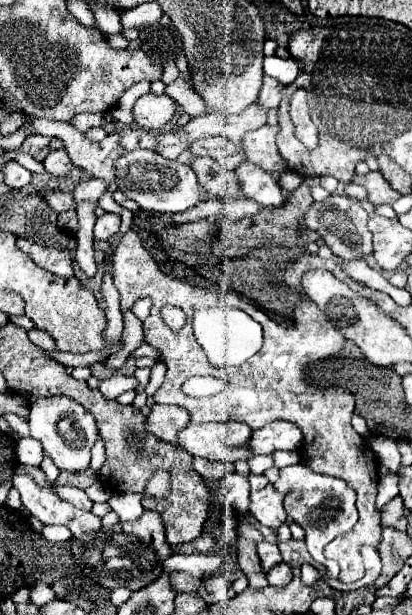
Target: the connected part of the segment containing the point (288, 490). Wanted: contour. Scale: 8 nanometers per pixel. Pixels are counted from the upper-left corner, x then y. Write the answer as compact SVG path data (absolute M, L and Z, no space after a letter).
M295 464L295 466L287 466L287 468L279 470L277 490L285 496L285 500L283 500L285 512L305 530L305 546L307 546L309 554L313 556L313 560L323 568L323 576L321 576L323 582L327 582L335 590L349 592L349 590L357 590L357 588L363 588L363 586L371 584L379 576L381 564L379 564L379 556L375 554L375 560L373 558L367 560L367 564L365 564L365 576L361 580L357 580L353 584L347 584L347 586L341 586L337 582L335 562L327 562L327 558L323 556L325 544L329 544L335 536L339 536L341 532L351 530L357 524L355 492L345 484L345 480L335 478L335 476L317 474L317 472L311 472L307 466Z

